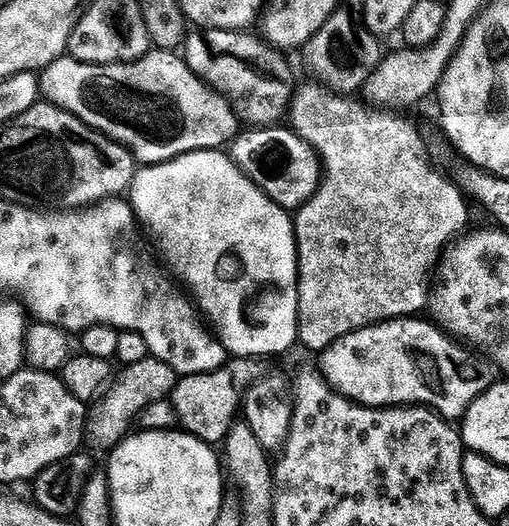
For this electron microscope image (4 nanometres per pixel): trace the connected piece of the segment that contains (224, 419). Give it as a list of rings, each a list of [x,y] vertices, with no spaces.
[[[223,367],[211,373],[185,375],[179,381],[182,382],[179,385],[177,382],[172,389],[172,404],[177,424],[204,444],[211,447],[221,446],[230,429],[236,424],[234,412],[237,409],[239,412],[240,398],[244,393],[244,389],[238,386],[237,375],[230,367]]]

